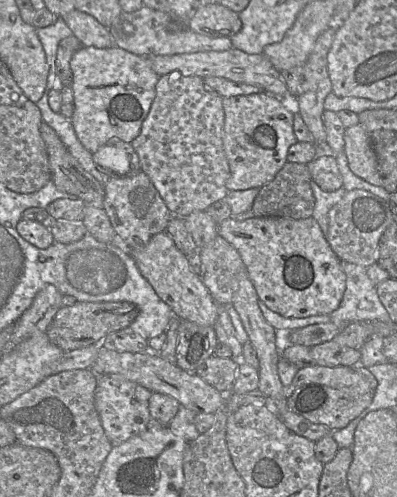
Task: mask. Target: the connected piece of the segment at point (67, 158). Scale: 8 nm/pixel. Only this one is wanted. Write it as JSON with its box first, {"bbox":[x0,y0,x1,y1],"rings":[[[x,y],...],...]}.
{"bbox":[39,122,103,204],"rings":[[[41,122],[39,130],[48,154],[50,179],[56,188],[86,204],[101,204],[103,184],[80,165],[48,124]]]}

